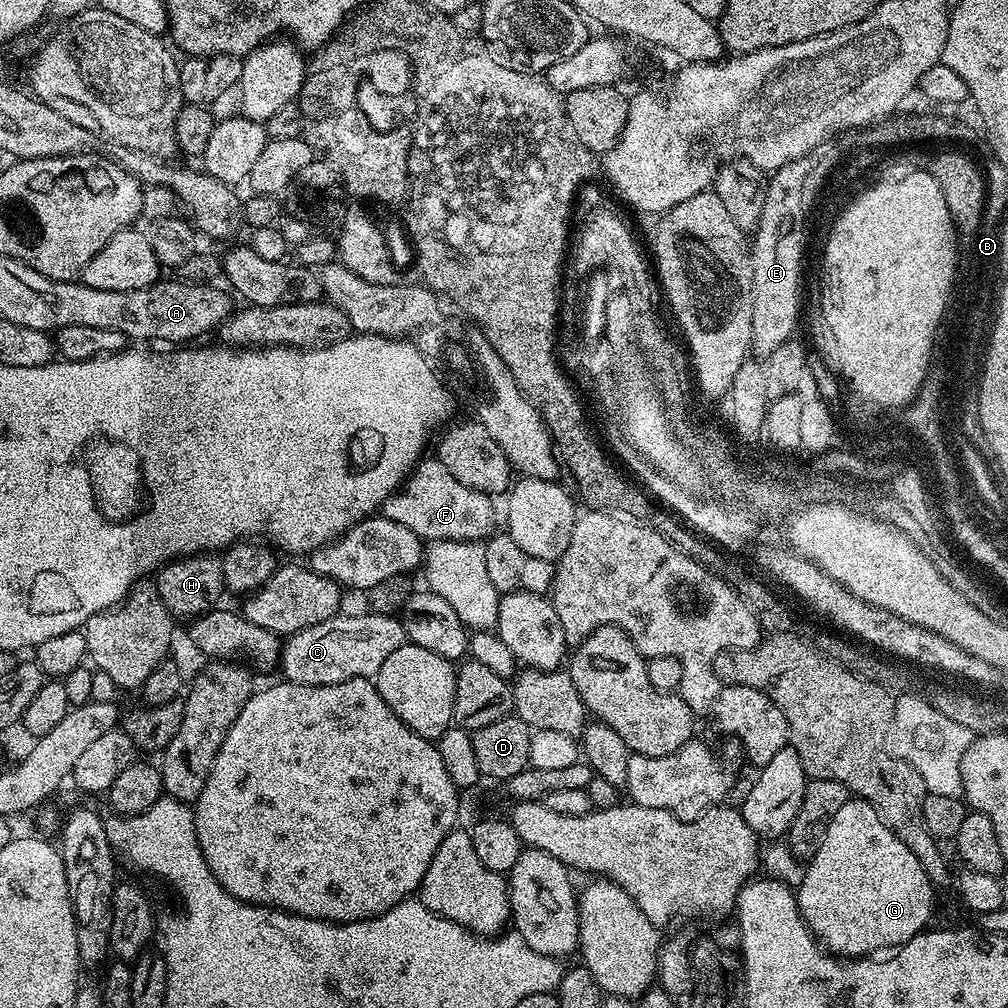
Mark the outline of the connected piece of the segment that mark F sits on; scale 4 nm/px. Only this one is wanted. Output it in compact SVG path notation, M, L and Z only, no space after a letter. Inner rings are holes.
M435 458L421 459L412 470L412 475L396 489L392 495L387 496L382 505L382 515L390 518L390 522L398 522L406 526L406 530L414 530L414 534L421 540L478 540L487 541L488 537L497 531L496 508L493 497L482 494L470 486L462 486L446 466Z

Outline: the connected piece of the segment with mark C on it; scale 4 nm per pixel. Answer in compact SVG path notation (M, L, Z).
M341 614L330 617L326 622L318 622L318 626L306 626L306 630L298 630L283 641L280 650L279 671L284 671L283 679L289 684L302 686L326 686L347 680L375 678L382 662L394 654L406 642L403 623L396 616L374 616L367 614L360 617L348 617Z

